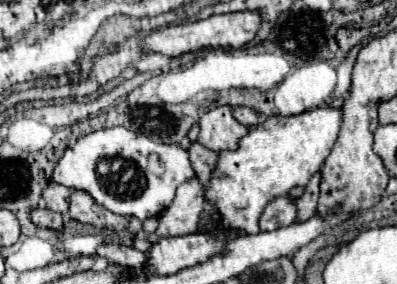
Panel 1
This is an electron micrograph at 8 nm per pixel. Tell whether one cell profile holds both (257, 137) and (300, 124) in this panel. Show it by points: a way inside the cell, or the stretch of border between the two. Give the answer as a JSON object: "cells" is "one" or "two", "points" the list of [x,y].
{"cells":"one","points":[[278,133]]}

